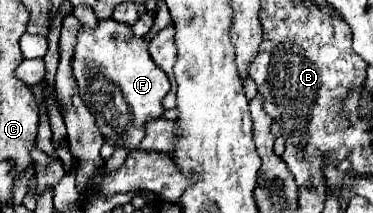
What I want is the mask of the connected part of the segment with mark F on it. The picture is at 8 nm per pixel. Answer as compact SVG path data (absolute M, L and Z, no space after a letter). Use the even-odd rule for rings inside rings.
M106 18L98 20L96 28L80 26L74 44L72 72L84 104L96 116L96 124L104 140L112 146L120 146L124 142L120 140L120 122L144 126L146 122L164 114L162 100L170 90L170 80L150 58L146 40L134 36L128 24ZM130 110L132 118L128 116Z

